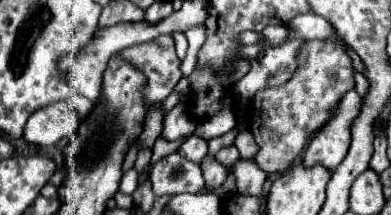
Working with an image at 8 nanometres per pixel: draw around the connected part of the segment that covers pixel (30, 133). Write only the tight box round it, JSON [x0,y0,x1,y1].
[23,100,79,146]

